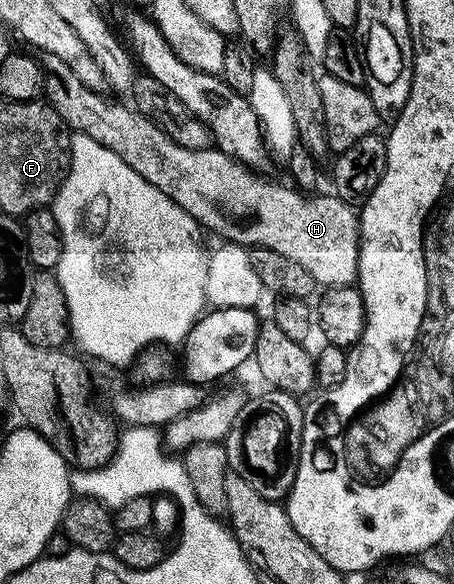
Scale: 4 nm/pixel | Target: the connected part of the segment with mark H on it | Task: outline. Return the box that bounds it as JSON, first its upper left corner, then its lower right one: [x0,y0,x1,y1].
[39,53,360,289]

